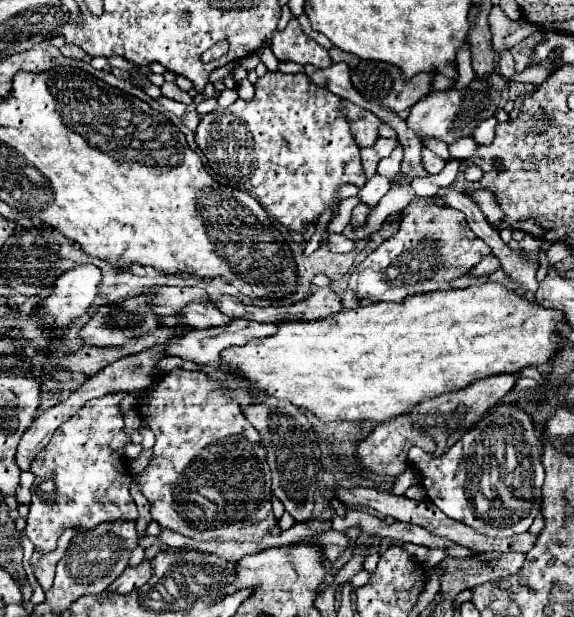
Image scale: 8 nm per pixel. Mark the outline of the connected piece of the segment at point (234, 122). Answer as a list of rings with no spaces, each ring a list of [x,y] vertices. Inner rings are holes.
[[[266,72],[262,78],[258,78],[252,100],[246,102],[238,98],[232,106],[214,108],[202,116],[196,128],[196,144],[204,152],[218,184],[252,194],[268,216],[278,220],[290,232],[304,234],[310,224],[316,224],[318,216],[326,208],[336,206],[334,194],[342,184],[366,184],[360,164],[360,148],[350,134],[342,98],[332,94],[326,86],[314,84],[304,72]]]

